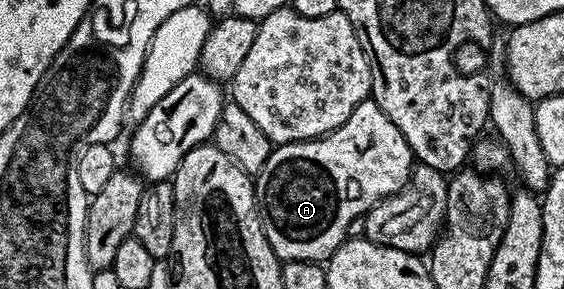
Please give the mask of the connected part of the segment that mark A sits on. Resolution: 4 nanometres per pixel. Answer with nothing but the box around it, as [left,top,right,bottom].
[255,99,415,262]

